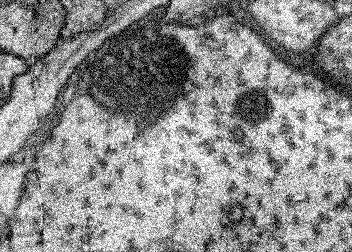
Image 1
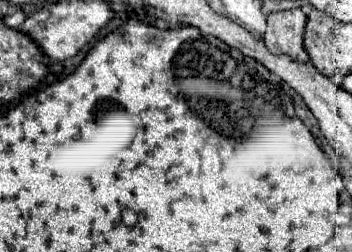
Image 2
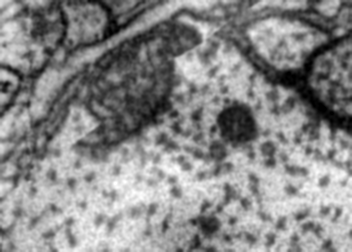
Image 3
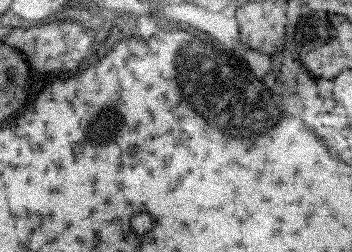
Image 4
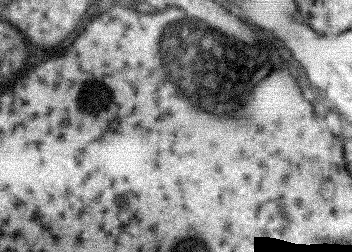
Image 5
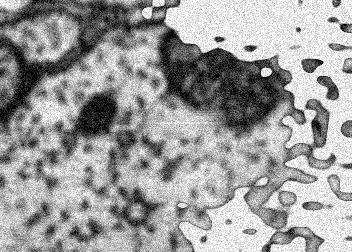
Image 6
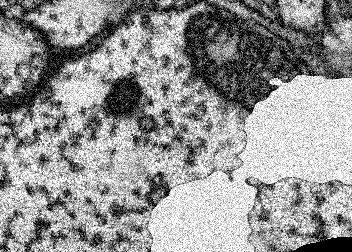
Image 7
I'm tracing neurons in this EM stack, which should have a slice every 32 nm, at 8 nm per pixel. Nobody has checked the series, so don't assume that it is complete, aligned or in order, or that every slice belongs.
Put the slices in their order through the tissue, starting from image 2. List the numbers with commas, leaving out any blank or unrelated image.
2, 1, 5, 3, 7, 6, 4

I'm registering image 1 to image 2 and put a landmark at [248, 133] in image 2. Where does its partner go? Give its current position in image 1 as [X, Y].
[123, 107]

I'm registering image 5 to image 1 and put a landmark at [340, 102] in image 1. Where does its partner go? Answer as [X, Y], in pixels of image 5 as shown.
[11, 100]

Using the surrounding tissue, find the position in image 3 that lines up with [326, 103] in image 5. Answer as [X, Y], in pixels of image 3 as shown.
[31, 140]

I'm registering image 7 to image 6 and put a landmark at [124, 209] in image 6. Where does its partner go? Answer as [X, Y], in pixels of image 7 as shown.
[146, 194]

